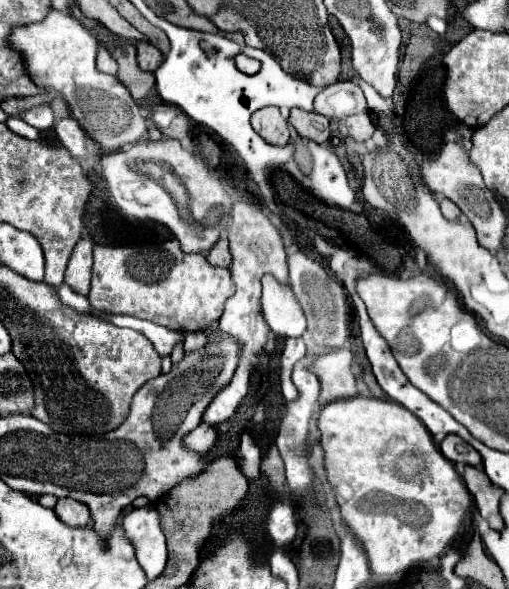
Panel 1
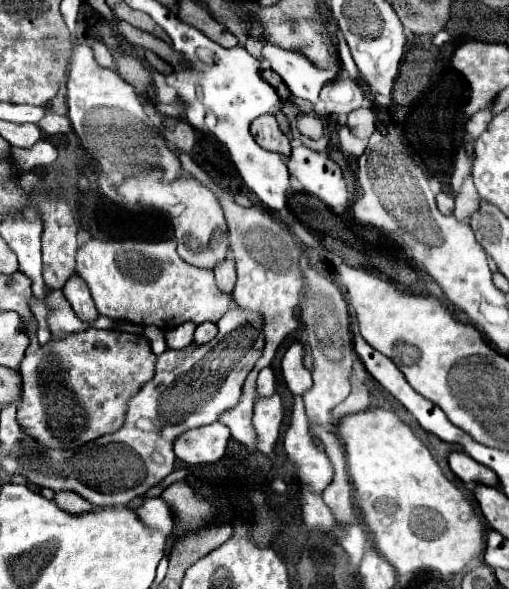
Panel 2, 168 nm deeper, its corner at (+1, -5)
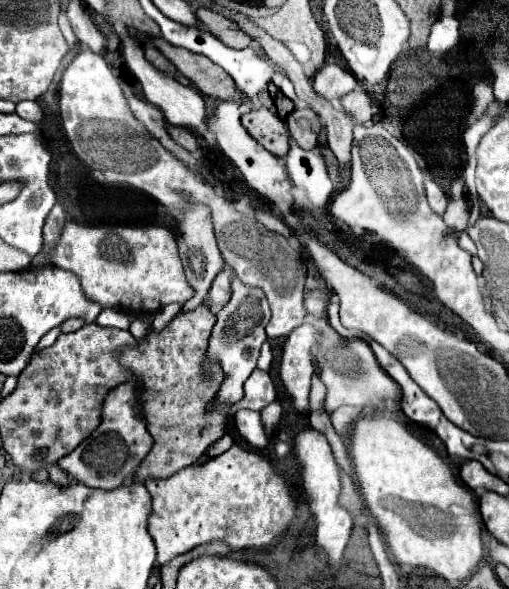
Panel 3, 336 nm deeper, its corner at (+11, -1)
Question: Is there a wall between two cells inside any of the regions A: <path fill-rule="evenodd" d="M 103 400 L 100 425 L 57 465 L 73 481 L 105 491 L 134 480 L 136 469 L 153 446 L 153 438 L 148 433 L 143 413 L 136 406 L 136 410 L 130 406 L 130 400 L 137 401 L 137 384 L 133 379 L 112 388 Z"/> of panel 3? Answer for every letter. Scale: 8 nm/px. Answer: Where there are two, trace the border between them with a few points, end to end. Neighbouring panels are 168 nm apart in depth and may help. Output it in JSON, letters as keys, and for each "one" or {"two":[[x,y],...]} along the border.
{"A":"one"}

